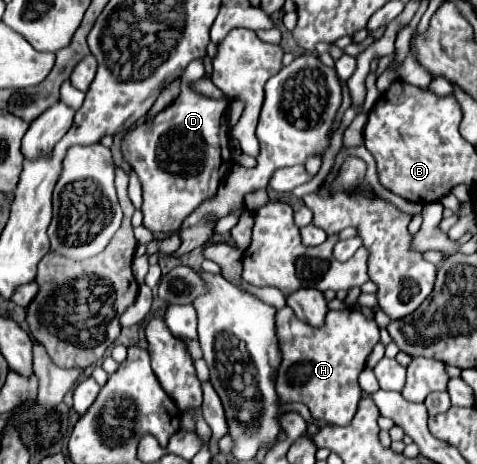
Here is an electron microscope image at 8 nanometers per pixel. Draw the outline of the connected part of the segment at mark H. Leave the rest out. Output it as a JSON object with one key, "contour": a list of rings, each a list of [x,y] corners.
{"contour":[[[289,307],[277,311],[277,335],[283,353],[283,361],[277,373],[277,393],[285,403],[305,403],[311,411],[313,419],[323,419],[333,425],[349,425],[355,415],[357,403],[361,399],[361,389],[357,383],[359,373],[365,369],[365,361],[373,347],[379,343],[379,327],[375,319],[367,319],[363,311],[343,309],[343,311],[329,311],[323,327],[313,327],[303,323],[295,317]]]}

